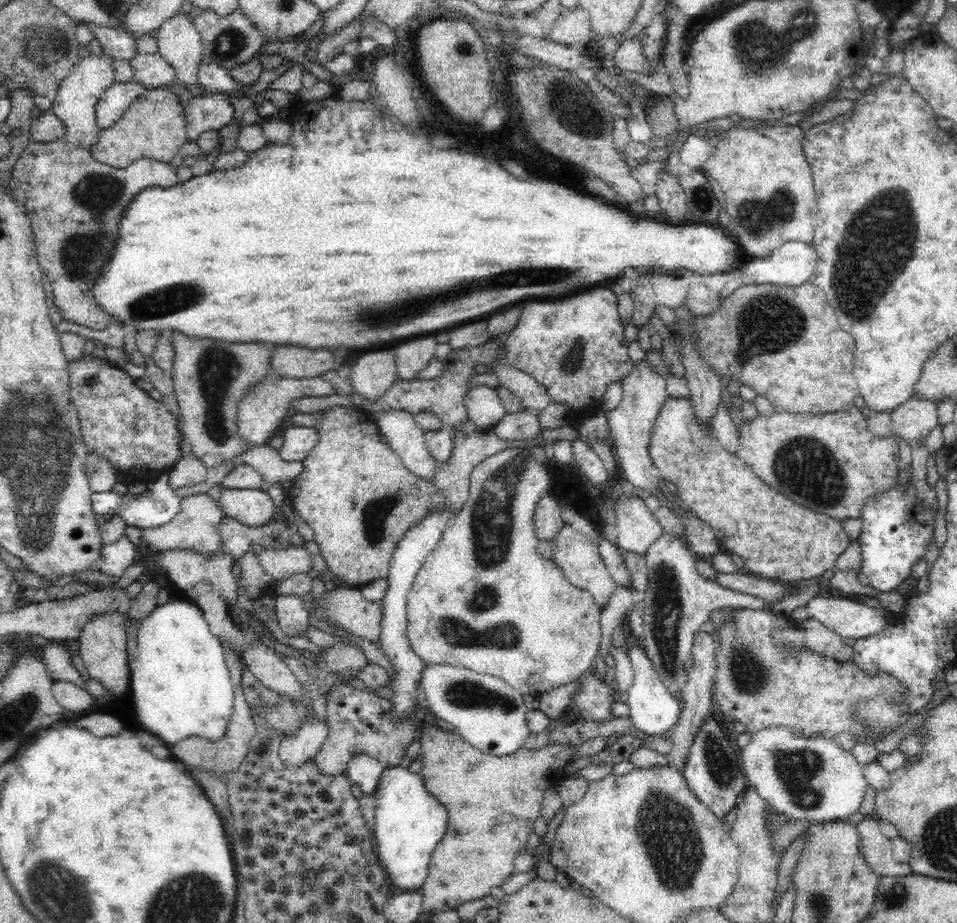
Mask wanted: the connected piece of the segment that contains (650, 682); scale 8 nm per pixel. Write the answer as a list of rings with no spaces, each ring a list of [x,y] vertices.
[[[638,641],[629,642],[626,646],[626,655],[632,665],[633,680],[627,690],[627,706],[629,717],[634,726],[648,735],[661,735],[668,728],[676,724],[681,712],[679,698],[667,691],[664,683],[660,680],[659,673],[655,671],[652,661],[640,647]]]

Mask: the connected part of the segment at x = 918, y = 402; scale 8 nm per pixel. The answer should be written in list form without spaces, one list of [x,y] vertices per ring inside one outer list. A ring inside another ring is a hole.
[[[912,395],[904,404],[891,411],[895,435],[911,446],[925,445],[930,431],[938,425],[937,401]]]

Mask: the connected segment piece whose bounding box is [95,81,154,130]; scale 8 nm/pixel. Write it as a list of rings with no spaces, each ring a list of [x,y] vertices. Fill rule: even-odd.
[[[134,81],[128,83],[116,82],[100,95],[95,106],[96,126],[98,130],[110,128],[127,108],[146,92],[152,92],[154,88],[148,88]]]

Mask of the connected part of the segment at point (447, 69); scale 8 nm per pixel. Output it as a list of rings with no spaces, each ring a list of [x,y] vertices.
[[[436,19],[420,28],[416,40],[416,54],[420,55],[418,61],[422,67],[424,83],[430,87],[434,98],[444,104],[448,112],[462,120],[462,122],[480,122],[486,109],[492,106],[492,74],[490,64],[486,57],[484,45],[486,40],[481,38],[473,24],[466,20]]]

